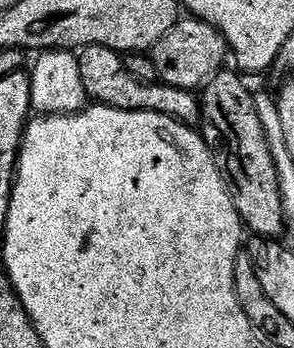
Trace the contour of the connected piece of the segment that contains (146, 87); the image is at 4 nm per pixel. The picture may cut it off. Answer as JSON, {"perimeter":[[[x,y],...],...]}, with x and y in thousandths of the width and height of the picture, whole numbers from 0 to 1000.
{"perimeter":[[[293,132],[269,147],[265,164],[279,195],[279,241],[316,296],[429,322],[524,322],[578,333],[599,351],[656,368],[684,359],[680,287],[656,261],[565,247],[541,233],[476,236],[456,218],[442,218],[442,207],[429,207],[422,167],[374,138]]]}

